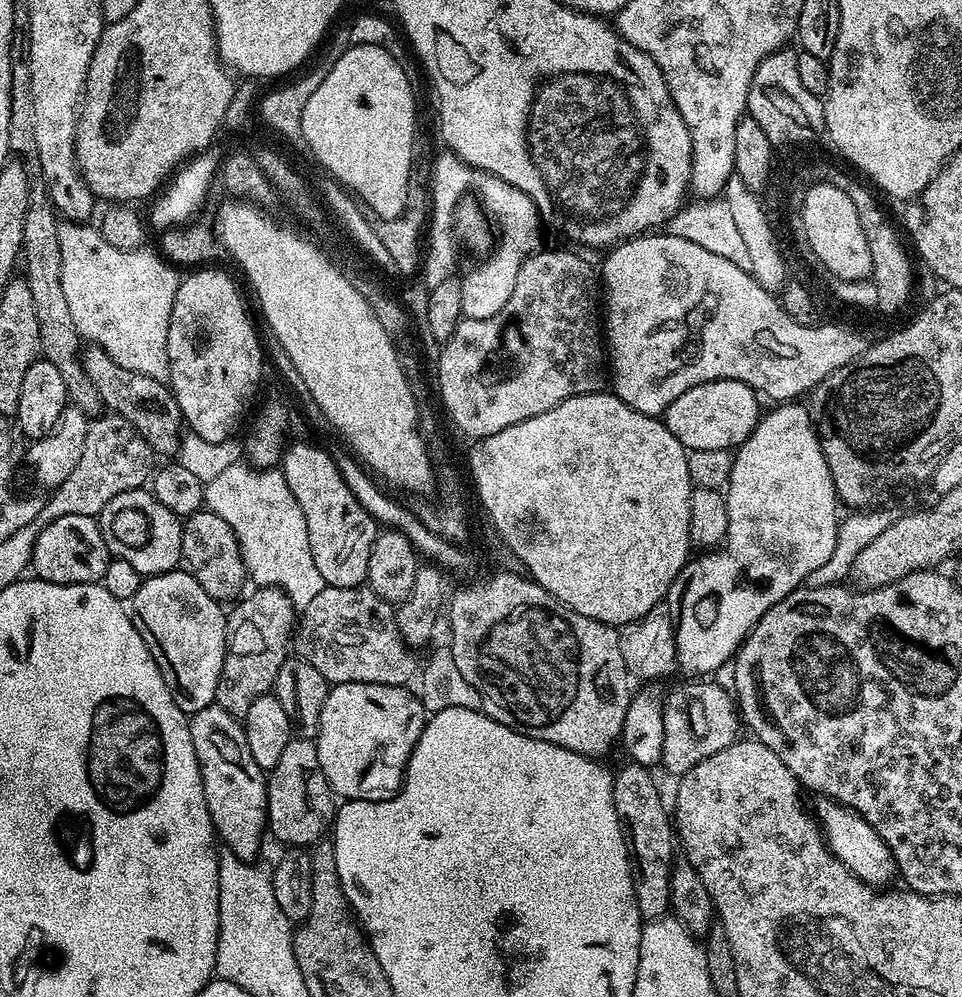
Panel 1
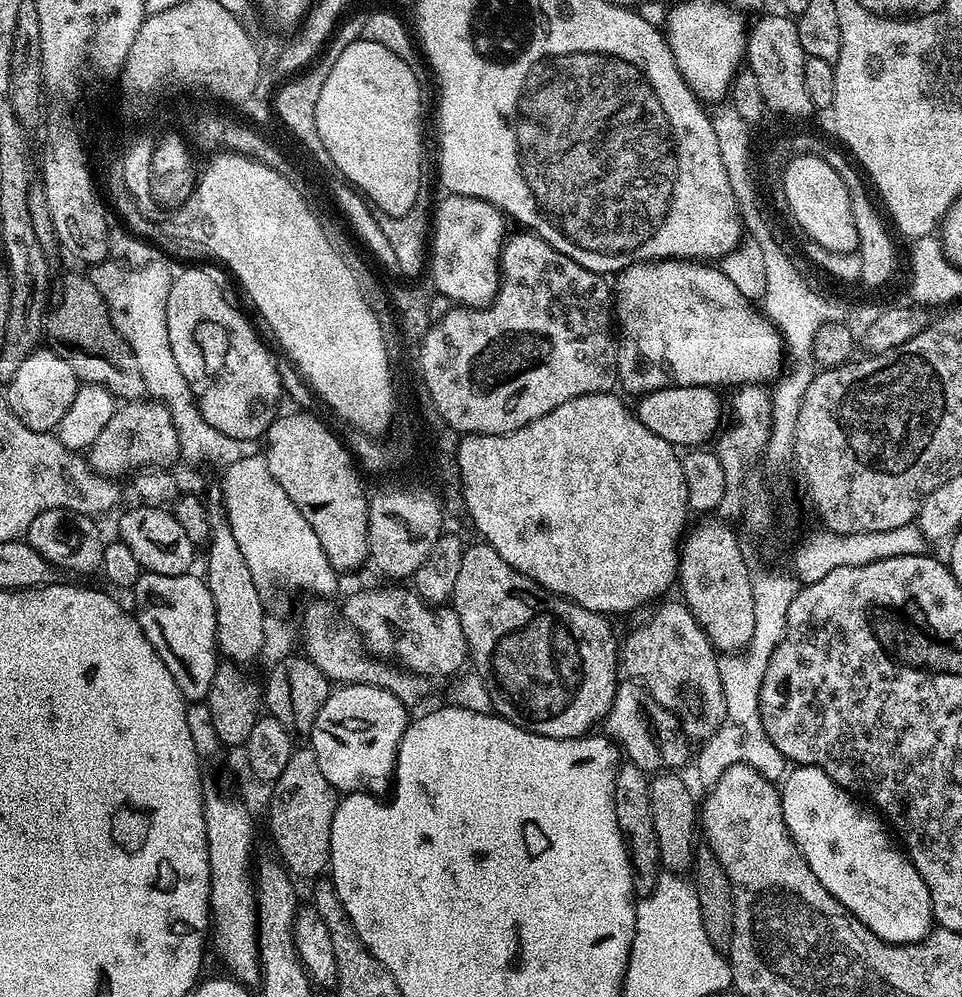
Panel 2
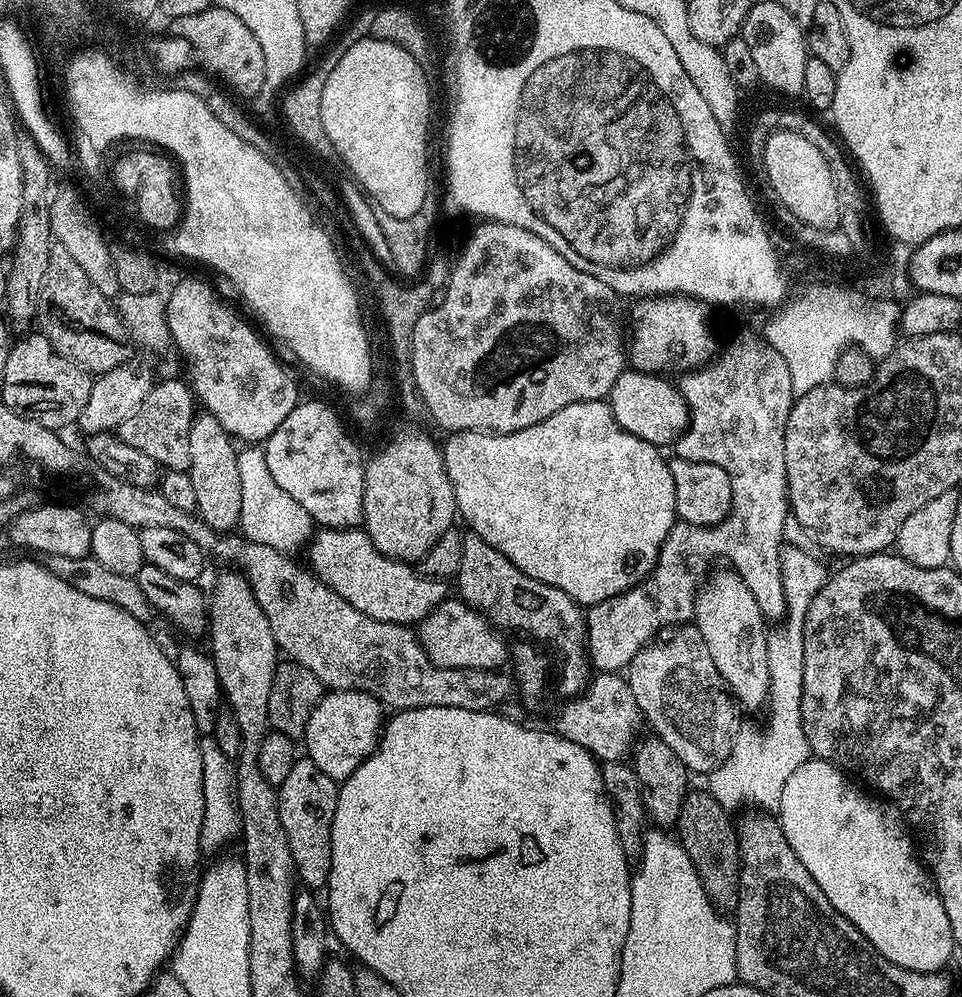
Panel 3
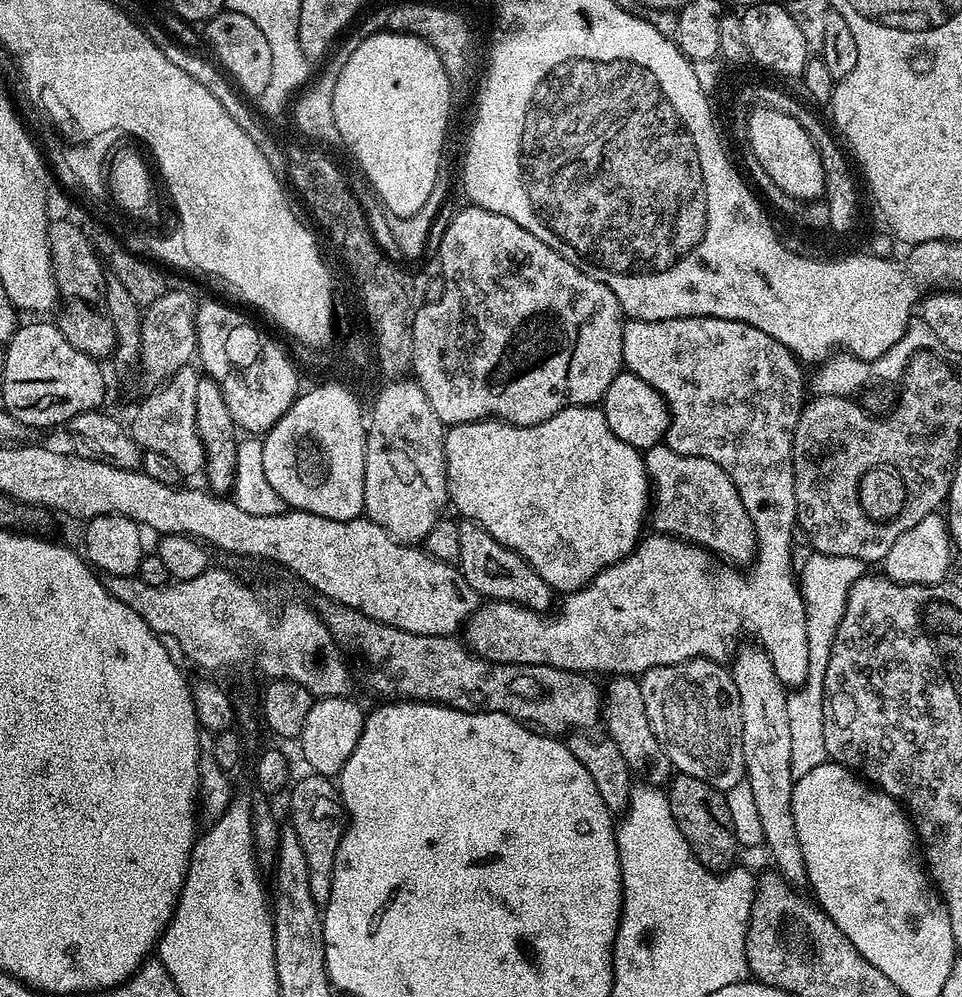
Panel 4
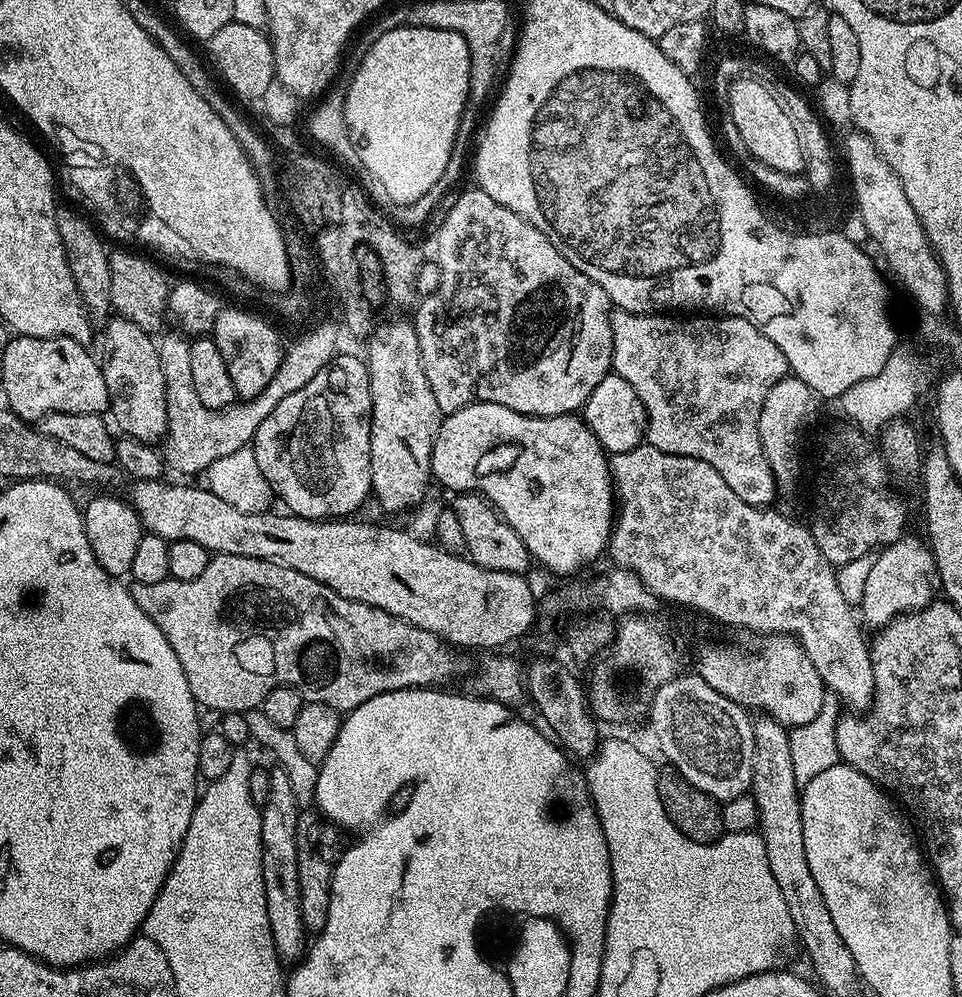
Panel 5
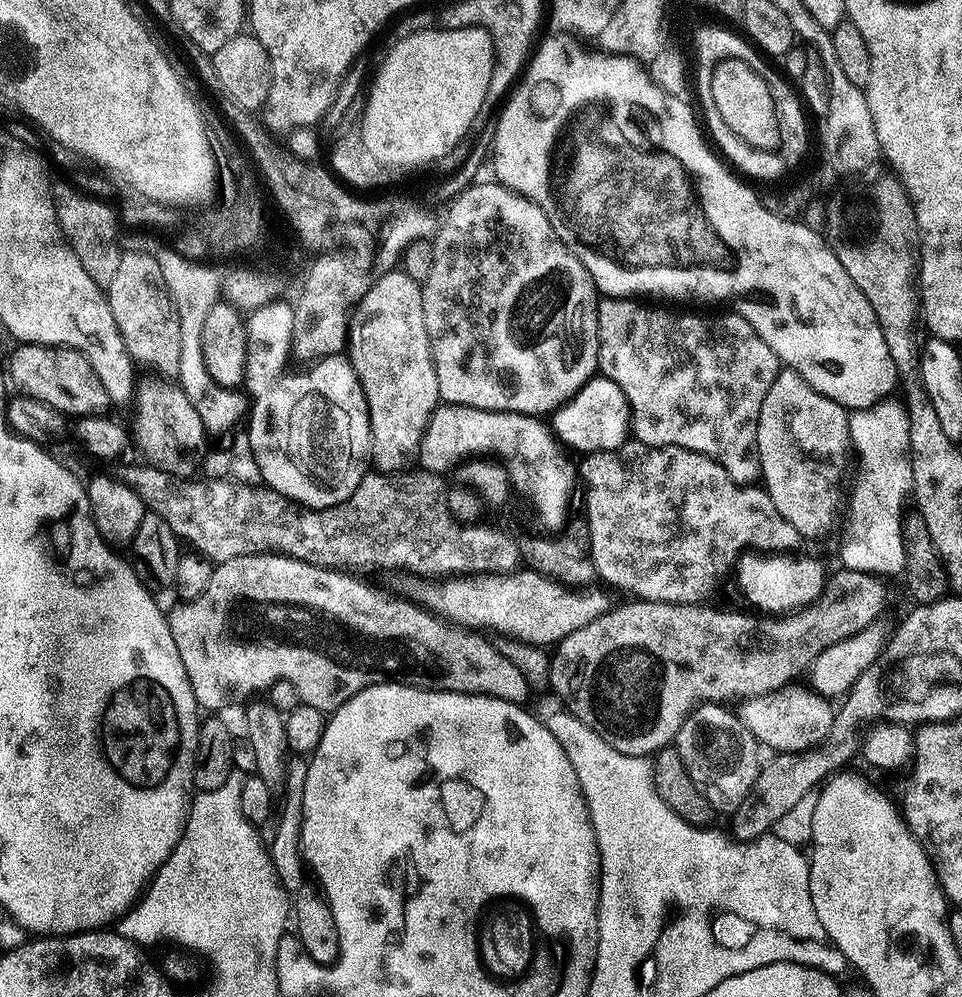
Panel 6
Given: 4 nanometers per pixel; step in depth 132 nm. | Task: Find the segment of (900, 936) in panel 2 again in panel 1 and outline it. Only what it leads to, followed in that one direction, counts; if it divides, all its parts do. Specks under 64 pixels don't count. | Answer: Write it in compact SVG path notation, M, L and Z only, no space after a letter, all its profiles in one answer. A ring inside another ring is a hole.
M827 798L817 799L816 812L814 808L814 816L822 825L822 835L824 843L828 846L828 851L841 860L842 863L862 881L863 884L870 884L873 886L888 886L893 879L897 879L898 873L896 870L896 863L890 854L890 850L886 846L886 842L882 842L882 838L878 838L878 834L871 826L869 826L858 813L852 812L850 809L844 807L843 804L837 804L836 801Z

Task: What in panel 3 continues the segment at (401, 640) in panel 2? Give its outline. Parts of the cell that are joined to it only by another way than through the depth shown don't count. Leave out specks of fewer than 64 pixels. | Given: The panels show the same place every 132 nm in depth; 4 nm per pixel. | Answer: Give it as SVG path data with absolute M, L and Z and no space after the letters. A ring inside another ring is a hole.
M459 598L444 599L430 615L420 621L418 639L428 655L428 660L436 668L497 670L503 664L505 667L510 656L505 637L477 609L469 608Z

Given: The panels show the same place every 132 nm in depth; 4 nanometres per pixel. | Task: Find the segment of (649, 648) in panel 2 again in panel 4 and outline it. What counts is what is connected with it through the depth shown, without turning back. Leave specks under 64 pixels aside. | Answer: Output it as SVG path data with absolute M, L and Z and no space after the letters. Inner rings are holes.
M701 658L681 664L654 666L645 670L638 681L650 726L677 773L702 778L702 782L721 790L732 788L745 779L740 699L732 673L723 663Z

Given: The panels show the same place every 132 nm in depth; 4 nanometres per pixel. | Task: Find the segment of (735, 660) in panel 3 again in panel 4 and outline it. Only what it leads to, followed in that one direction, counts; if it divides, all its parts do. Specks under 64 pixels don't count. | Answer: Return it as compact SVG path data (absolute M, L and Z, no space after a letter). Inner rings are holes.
M759 646L751 647L741 647L730 664L732 681L740 699L744 775L754 794L755 805L758 806L759 821L762 822L764 835L762 844L764 848L768 847L768 852L776 863L773 864L775 871L779 872L781 878L788 884L804 886L808 884L808 871L794 826L792 809L794 777L791 772L790 718L786 688L776 677L776 671L767 652Z

